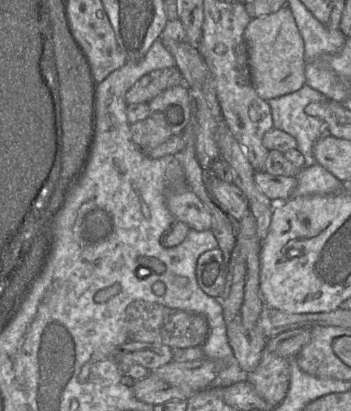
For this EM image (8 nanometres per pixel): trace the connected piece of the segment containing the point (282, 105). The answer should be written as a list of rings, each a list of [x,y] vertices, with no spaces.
[[[305,84],[298,91],[267,101],[272,113],[273,129],[296,139],[297,149],[305,158],[304,168],[317,164],[314,145],[321,138],[320,129],[325,124],[321,119],[307,115],[305,107],[326,100],[330,99]]]

